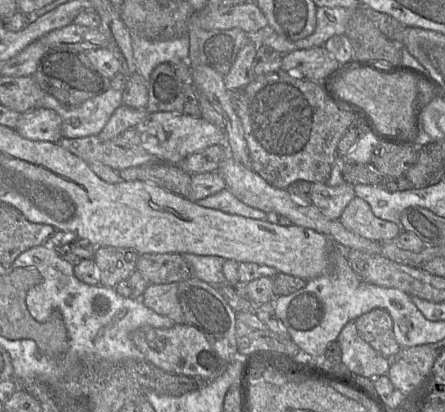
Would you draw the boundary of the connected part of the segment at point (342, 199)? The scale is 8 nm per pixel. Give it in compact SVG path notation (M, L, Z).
M311 183L310 202L330 220L339 220L344 209L356 197L353 185L343 183L329 186L322 183Z

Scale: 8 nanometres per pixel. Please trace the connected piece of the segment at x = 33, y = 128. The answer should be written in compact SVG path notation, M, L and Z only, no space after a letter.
M37 108L22 113L15 130L26 139L60 143L62 118L52 109Z

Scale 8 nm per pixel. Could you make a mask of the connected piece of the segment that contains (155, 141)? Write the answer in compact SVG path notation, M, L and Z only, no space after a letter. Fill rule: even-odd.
M148 113L135 128L144 150L156 156L160 163L179 164L196 152L225 143L223 130L200 116L192 117L184 113Z

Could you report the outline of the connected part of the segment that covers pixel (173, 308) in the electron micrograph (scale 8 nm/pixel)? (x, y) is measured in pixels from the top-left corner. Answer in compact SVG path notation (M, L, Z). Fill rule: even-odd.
M149 284L142 301L157 314L166 316L175 324L186 324L185 316L178 298L178 284Z

